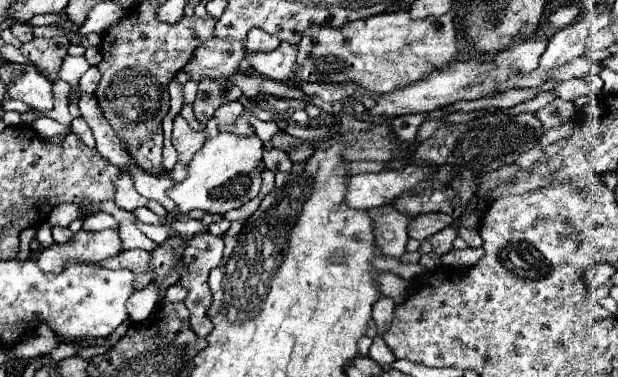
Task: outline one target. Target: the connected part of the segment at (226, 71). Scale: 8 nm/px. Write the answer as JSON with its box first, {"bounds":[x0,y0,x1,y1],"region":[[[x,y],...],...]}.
{"bounds":[183,35,243,81],"region":[[[213,35],[205,43],[201,43],[201,47],[197,47],[183,71],[187,71],[189,79],[195,81],[201,81],[205,77],[225,81],[239,71],[239,63],[243,57],[243,41],[221,39]]]}

